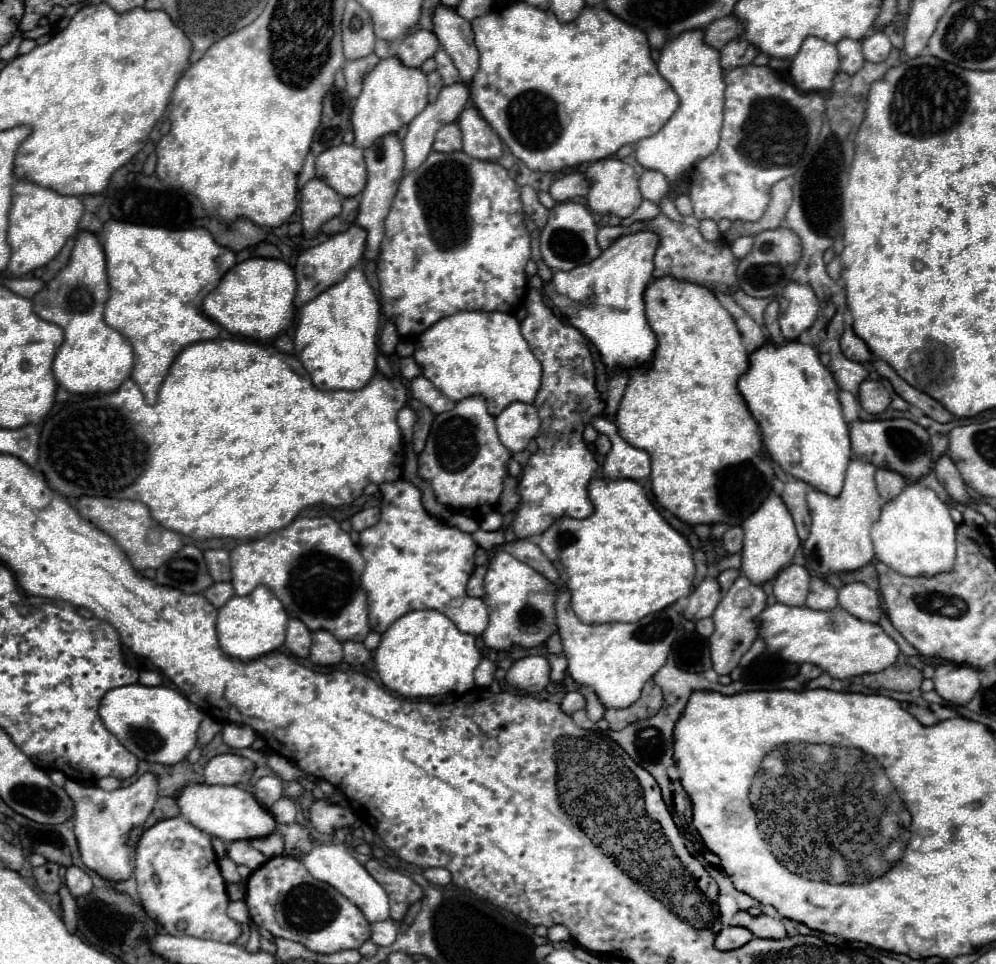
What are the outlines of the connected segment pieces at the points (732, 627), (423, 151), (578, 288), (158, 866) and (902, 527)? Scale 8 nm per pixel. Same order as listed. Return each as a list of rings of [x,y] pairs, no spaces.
[[[738,576],[732,584],[732,588],[722,596],[720,604],[714,610],[714,634],[710,636],[710,658],[712,658],[712,668],[716,674],[730,674],[738,664],[740,658],[744,656],[744,652],[748,652],[748,648],[752,646],[752,642],[758,638],[756,630],[758,624],[754,622],[754,618],[766,608],[766,594],[760,586],[754,586],[752,582],[748,582],[746,576]]]
[[[462,82],[444,86],[438,94],[438,100],[428,104],[408,124],[408,132],[402,140],[404,168],[408,172],[416,170],[416,166],[420,166],[420,162],[424,162],[424,158],[432,150],[434,134],[440,130],[440,126],[450,124],[460,116],[460,110],[464,110],[468,96],[470,96],[468,88]]]
[[[650,230],[622,236],[596,260],[570,272],[554,272],[552,280],[544,286],[544,294],[550,296],[566,320],[598,348],[608,374],[616,368],[638,368],[654,356],[656,334],[646,320],[644,290],[652,282],[656,246],[658,236]]]
[[[184,816],[162,820],[144,830],[136,848],[134,876],[146,914],[172,936],[182,936],[184,928],[186,936],[236,942],[242,926],[226,914],[228,892],[216,860],[212,838],[186,822]]]
[[[910,482],[900,496],[886,502],[880,520],[872,526],[874,552],[880,562],[904,576],[936,576],[948,572],[956,560],[956,522],[934,490]]]

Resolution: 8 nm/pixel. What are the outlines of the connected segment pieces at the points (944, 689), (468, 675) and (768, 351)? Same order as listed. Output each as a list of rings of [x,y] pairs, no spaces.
[[[942,664],[934,674],[934,690],[950,704],[968,704],[980,688],[978,670],[960,664]]]
[[[414,610],[398,618],[374,650],[376,672],[386,688],[404,698],[430,698],[448,692],[464,694],[474,688],[474,670],[480,664],[476,638],[462,634],[438,610]]]
[[[786,342],[780,348],[766,344],[750,354],[750,368],[738,388],[762,428],[762,438],[772,460],[790,476],[808,482],[828,496],[840,494],[844,474],[852,460],[848,424],[838,400],[838,384],[820,362],[818,352],[800,342]]]

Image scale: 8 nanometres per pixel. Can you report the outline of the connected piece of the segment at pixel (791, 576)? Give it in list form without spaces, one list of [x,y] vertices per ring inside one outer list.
[[[802,566],[784,568],[774,580],[774,596],[788,606],[804,606],[810,592],[810,576]]]

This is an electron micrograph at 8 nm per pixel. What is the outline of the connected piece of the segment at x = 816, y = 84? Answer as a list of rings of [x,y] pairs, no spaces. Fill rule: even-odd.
[[[808,36],[802,42],[800,52],[792,58],[790,64],[790,76],[794,80],[792,84],[800,92],[830,90],[832,80],[838,72],[838,64],[840,58],[834,44],[822,38]]]

